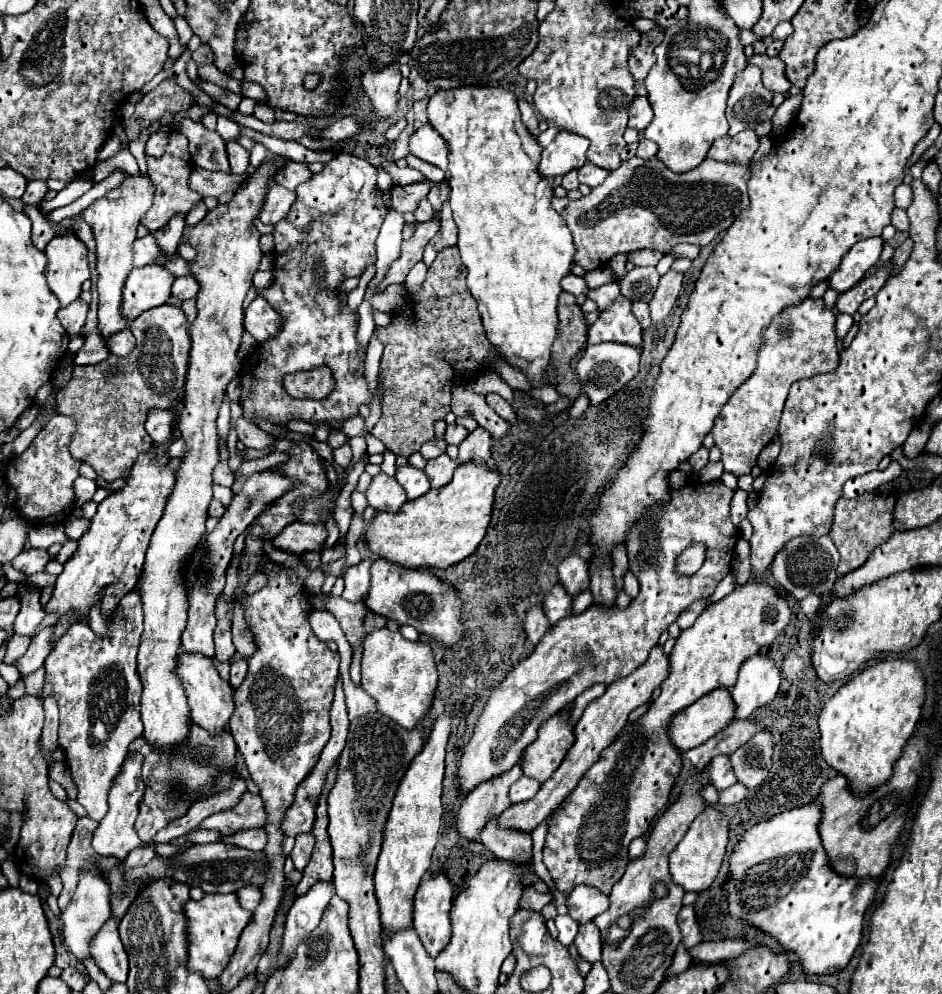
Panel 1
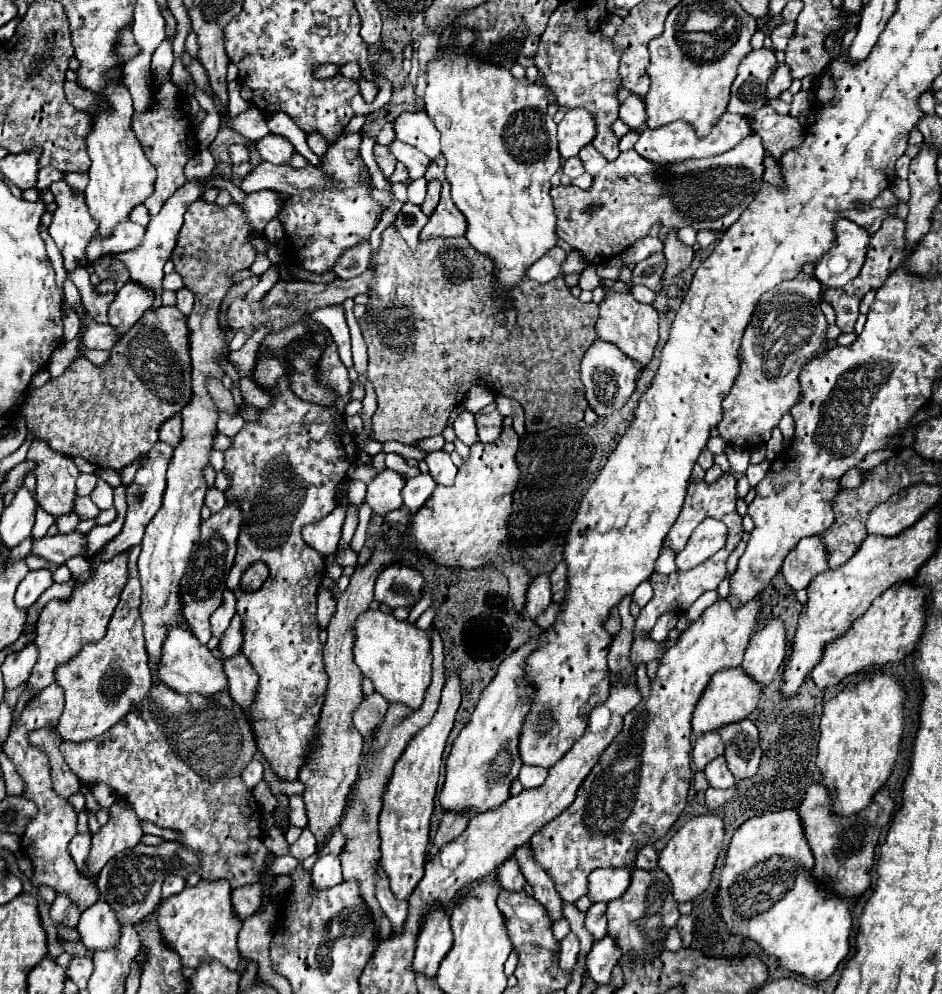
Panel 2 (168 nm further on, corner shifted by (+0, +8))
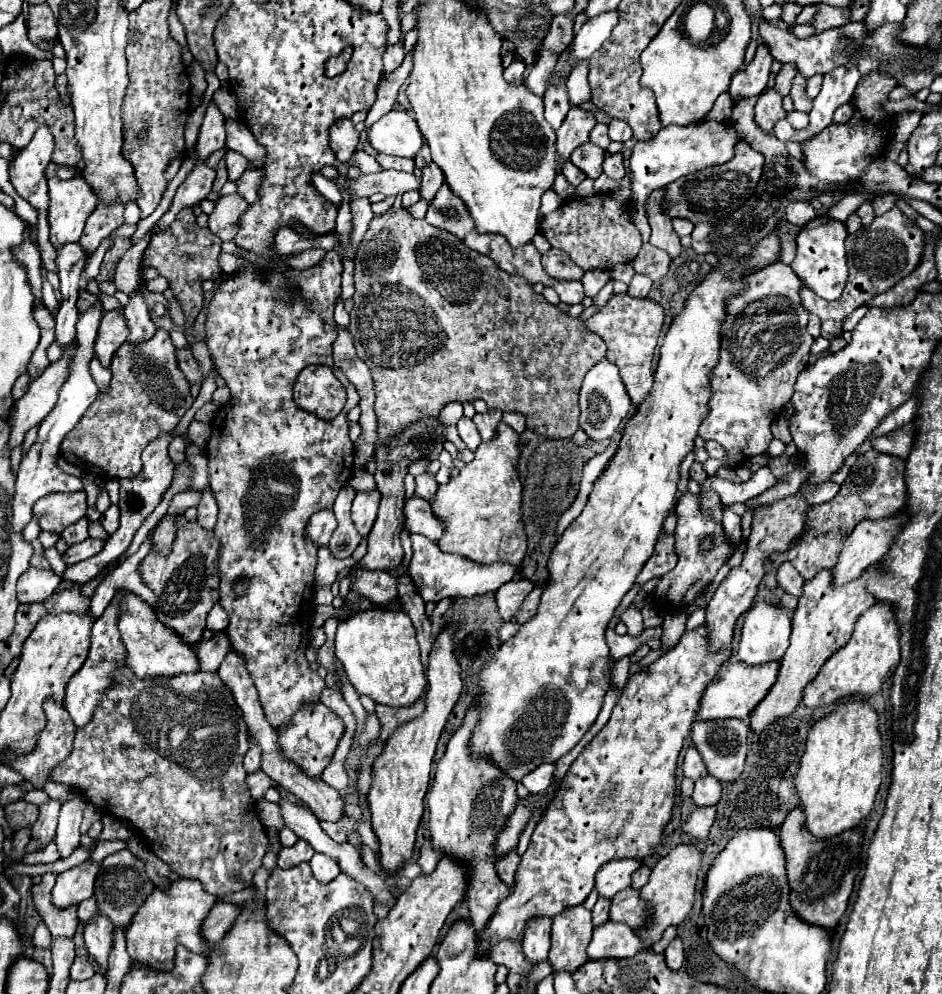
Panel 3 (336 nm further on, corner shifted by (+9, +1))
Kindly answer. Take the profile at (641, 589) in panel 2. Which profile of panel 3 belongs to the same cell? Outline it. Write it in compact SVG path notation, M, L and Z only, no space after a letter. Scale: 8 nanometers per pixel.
M631 604L629 608L625 608L625 610L621 612L621 622L625 622L625 626L629 628L629 634L631 634L631 636L639 636L641 630L643 630L641 612L637 610L635 604Z

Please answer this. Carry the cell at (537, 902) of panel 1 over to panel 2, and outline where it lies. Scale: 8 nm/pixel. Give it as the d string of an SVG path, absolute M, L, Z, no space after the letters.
M514 857L506 859L506 861L498 867L498 881L500 881L500 885L502 885L504 889L508 889L508 891L522 891L522 889L524 889L526 879L524 879L522 871L518 869L518 863L514 861Z

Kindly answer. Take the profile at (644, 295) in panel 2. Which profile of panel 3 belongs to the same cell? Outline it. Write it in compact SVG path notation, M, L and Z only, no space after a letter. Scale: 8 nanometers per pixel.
M635 274L633 282L629 284L629 296L633 296L633 298L647 298L649 288L651 288L651 280L641 276L641 274Z

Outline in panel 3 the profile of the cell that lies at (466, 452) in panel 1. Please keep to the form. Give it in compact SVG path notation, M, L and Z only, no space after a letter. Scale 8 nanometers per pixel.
M491 410L491 412L487 412L487 414L475 414L473 422L475 422L475 426L477 426L479 434L481 434L481 440L483 440L483 442L489 442L489 440L495 436L497 424L501 422L501 412Z

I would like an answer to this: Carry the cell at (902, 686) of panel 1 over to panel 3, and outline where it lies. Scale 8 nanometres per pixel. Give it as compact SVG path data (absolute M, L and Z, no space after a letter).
M845 702L813 724L797 772L797 792L807 816L807 828L817 838L829 838L855 828L873 808L881 784L879 716L867 702Z

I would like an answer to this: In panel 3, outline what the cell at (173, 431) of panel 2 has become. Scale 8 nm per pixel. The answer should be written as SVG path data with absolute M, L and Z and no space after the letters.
M173 436L173 438L171 438L171 444L169 444L169 456L171 456L171 460L173 460L175 464L185 460L185 448L187 448L187 444L183 442L181 436Z

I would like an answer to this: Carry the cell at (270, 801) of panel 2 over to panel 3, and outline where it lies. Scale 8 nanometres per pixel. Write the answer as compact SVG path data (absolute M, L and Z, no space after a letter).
M257 770L253 774L247 774L247 786L251 790L253 800L257 802L257 800L263 800L263 796L269 788L276 787L278 784L273 780L269 780L269 776L265 776L261 770Z

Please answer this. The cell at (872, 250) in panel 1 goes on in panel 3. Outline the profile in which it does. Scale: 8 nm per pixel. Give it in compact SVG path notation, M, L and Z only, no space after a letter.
M817 216L809 224L805 224L797 236L797 256L791 268L807 288L811 288L825 300L837 300L847 284L849 268L845 258L845 240L847 240L845 224L829 216Z

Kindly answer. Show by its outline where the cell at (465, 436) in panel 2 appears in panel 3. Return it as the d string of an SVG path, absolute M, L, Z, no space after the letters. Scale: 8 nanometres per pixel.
M461 418L461 420L457 422L457 428L459 428L459 436L461 436L463 444L465 444L471 452L477 450L477 446L481 444L481 438L479 438L479 432L477 432L473 420L469 420L469 418Z

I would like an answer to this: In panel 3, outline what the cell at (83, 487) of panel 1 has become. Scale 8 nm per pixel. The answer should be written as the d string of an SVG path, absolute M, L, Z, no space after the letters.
M101 306L91 308L89 312L85 312L85 314L79 316L77 336L75 336L77 352L73 354L73 360L71 360L71 374L69 374L67 382L61 386L59 400L57 400L55 408L39 424L37 442L31 446L31 450L27 452L27 456L23 456L23 460L21 460L21 468L19 468L17 484L15 484L15 498L13 498L13 530L17 534L21 534L21 530L31 522L31 508L33 508L33 504L41 496L45 496L49 492L55 492L55 490L65 490L65 492L81 492L83 490L81 479L61 472L55 466L55 462L59 458L59 442L77 424L77 420L81 420L81 416L93 404L93 400L97 398L97 392L99 392L99 388L93 384L93 380L89 376L87 364L93 358L93 342L95 342L95 336L97 336L97 328L99 328L101 316L103 316Z

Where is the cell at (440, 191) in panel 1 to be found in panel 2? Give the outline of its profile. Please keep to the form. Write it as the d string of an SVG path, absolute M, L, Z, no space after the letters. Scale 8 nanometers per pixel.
M442 155L436 157L436 159L432 159L430 169L426 169L424 179L426 179L426 181L432 181L432 179L440 179L440 181L444 181L444 167L446 167L446 161L444 161Z

